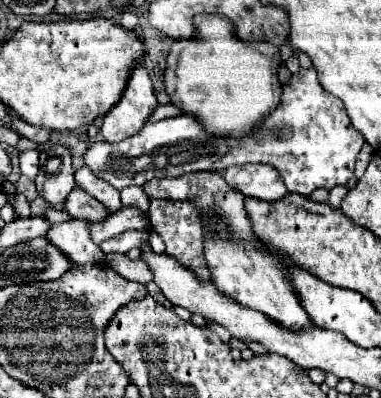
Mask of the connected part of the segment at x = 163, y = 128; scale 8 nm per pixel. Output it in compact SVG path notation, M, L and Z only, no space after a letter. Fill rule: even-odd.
M301 69L283 85L281 103L253 133L243 139L213 137L193 115L177 115L147 123L137 135L119 141L95 141L85 153L85 165L115 189L129 185L145 185L155 177L179 177L197 171L225 171L231 165L265 163L279 171L289 193L311 195L315 189L333 189L347 185L353 177L355 159L365 143L361 133L349 125L349 117L341 101L325 93L317 79L317 71ZM277 109L287 109L279 113Z

